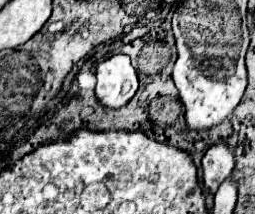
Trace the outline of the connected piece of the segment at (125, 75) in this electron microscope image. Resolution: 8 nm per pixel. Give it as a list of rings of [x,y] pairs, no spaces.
[[[113,55],[97,65],[95,97],[107,109],[125,107],[137,93],[137,71],[127,55]]]

